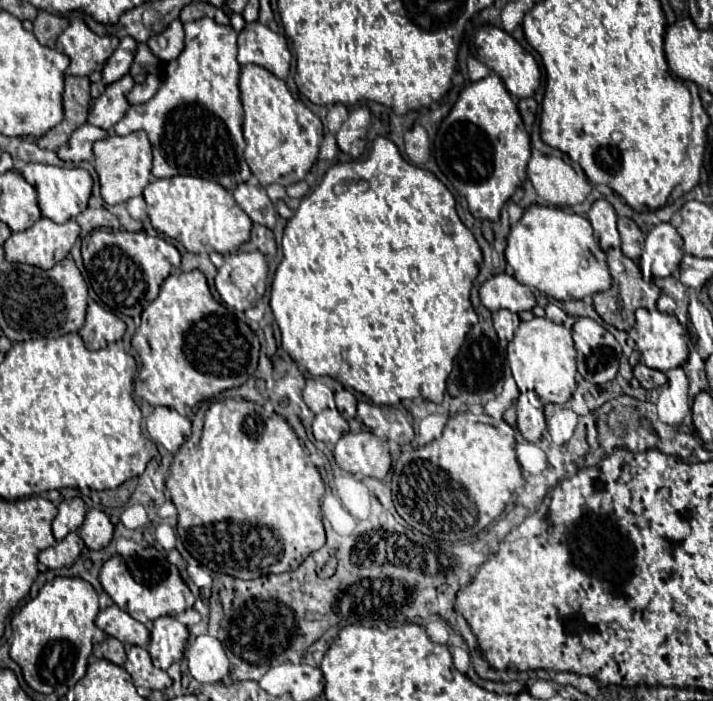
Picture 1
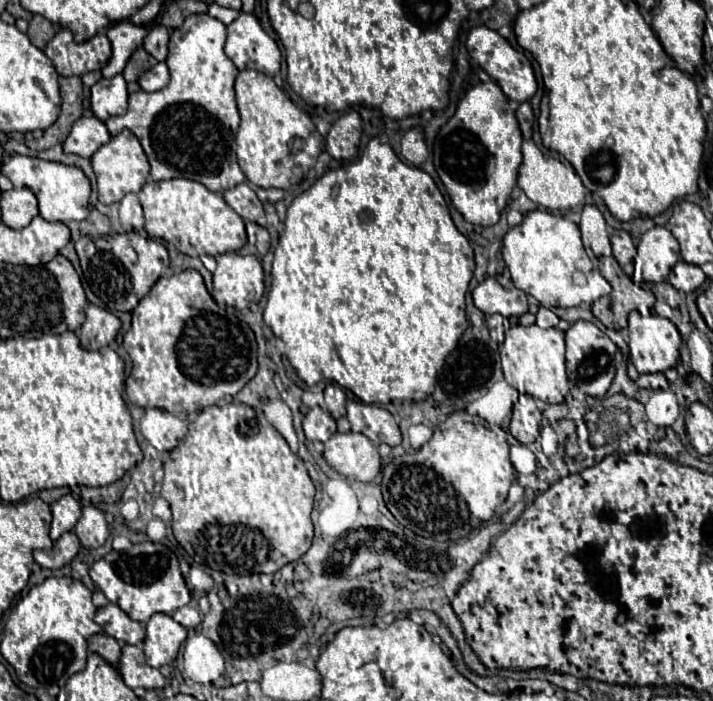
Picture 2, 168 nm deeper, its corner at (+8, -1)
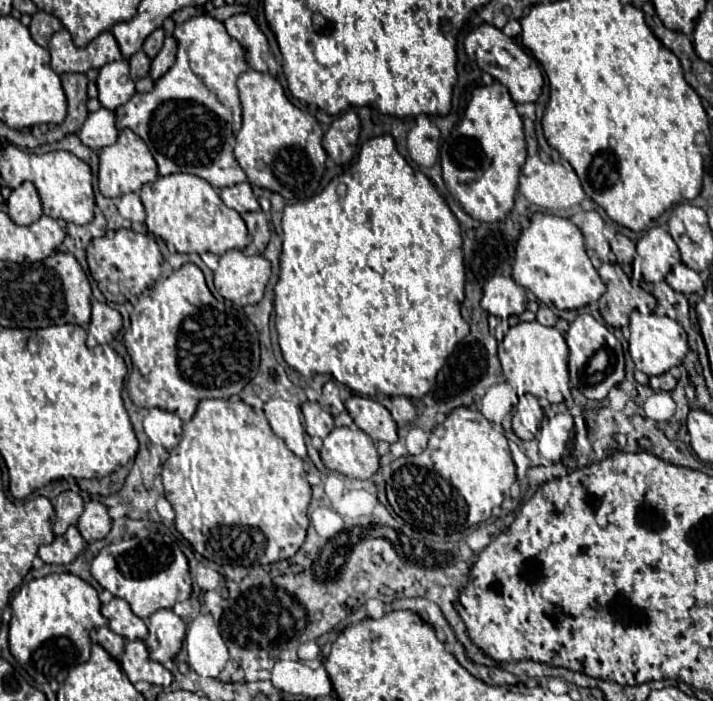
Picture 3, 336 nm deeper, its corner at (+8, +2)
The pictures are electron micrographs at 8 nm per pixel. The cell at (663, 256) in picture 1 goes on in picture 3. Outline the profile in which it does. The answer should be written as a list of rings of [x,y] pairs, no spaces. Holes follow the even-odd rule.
[[[651,227],[636,245],[632,279],[647,283],[663,281],[677,261],[681,259],[673,237],[663,227]]]

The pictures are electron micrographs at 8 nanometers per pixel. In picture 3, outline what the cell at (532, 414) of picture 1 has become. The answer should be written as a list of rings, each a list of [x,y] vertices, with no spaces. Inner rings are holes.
[[[533,395],[519,397],[519,403],[513,411],[513,431],[521,441],[531,441],[543,419],[543,409]]]

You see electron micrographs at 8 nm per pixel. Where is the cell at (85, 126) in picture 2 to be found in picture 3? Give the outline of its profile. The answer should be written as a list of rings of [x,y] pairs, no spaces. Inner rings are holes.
[[[101,107],[95,113],[89,113],[83,129],[79,131],[79,139],[91,149],[103,149],[117,141],[117,127],[115,127],[115,113]]]

